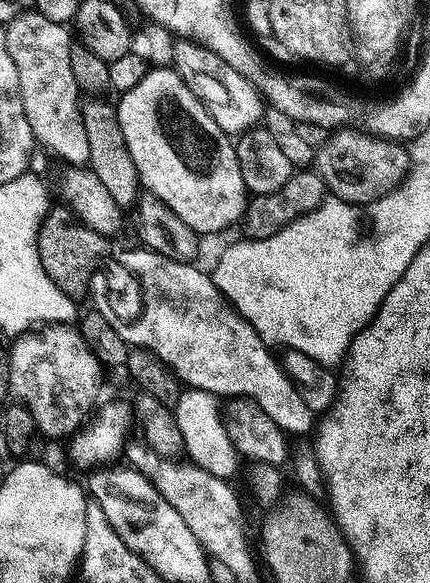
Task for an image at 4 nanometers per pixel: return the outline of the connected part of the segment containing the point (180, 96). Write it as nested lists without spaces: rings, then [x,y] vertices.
[[[172,68],[147,69],[144,80],[140,80],[140,84],[136,84],[136,88],[121,91],[119,98],[122,99],[116,102],[116,109],[120,120],[120,128],[124,128],[124,144],[128,148],[128,152],[132,152],[132,161],[136,163],[139,183],[149,193],[155,194],[160,200],[164,200],[164,204],[168,204],[168,208],[172,208],[172,212],[176,212],[176,216],[180,216],[180,220],[184,220],[184,224],[188,224],[188,228],[192,228],[194,233],[199,236],[218,234],[221,230],[228,229],[233,222],[234,225],[241,223],[242,215],[246,213],[248,191],[244,184],[244,176],[240,176],[240,160],[234,151],[235,143],[232,141],[231,135],[223,132],[216,124],[216,120],[212,120],[208,108],[204,108],[204,104],[190,91],[188,84],[184,84],[181,76]]]

